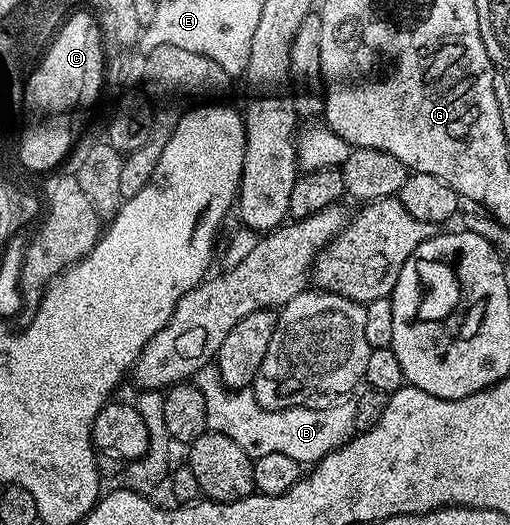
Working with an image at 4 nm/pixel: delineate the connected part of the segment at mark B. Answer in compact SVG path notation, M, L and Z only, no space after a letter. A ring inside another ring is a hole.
M214 364L200 369L195 374L193 383L199 388L201 395L205 395L205 419L208 430L212 433L229 435L229 439L233 439L233 443L237 443L237 447L241 447L241 451L245 451L252 459L261 455L273 455L273 451L277 451L280 455L289 455L289 459L300 463L314 463L332 453L334 449L347 444L357 433L355 402L351 399L338 401L336 405L330 405L324 409L261 409L250 388L234 391L226 388L219 380L219 371Z

